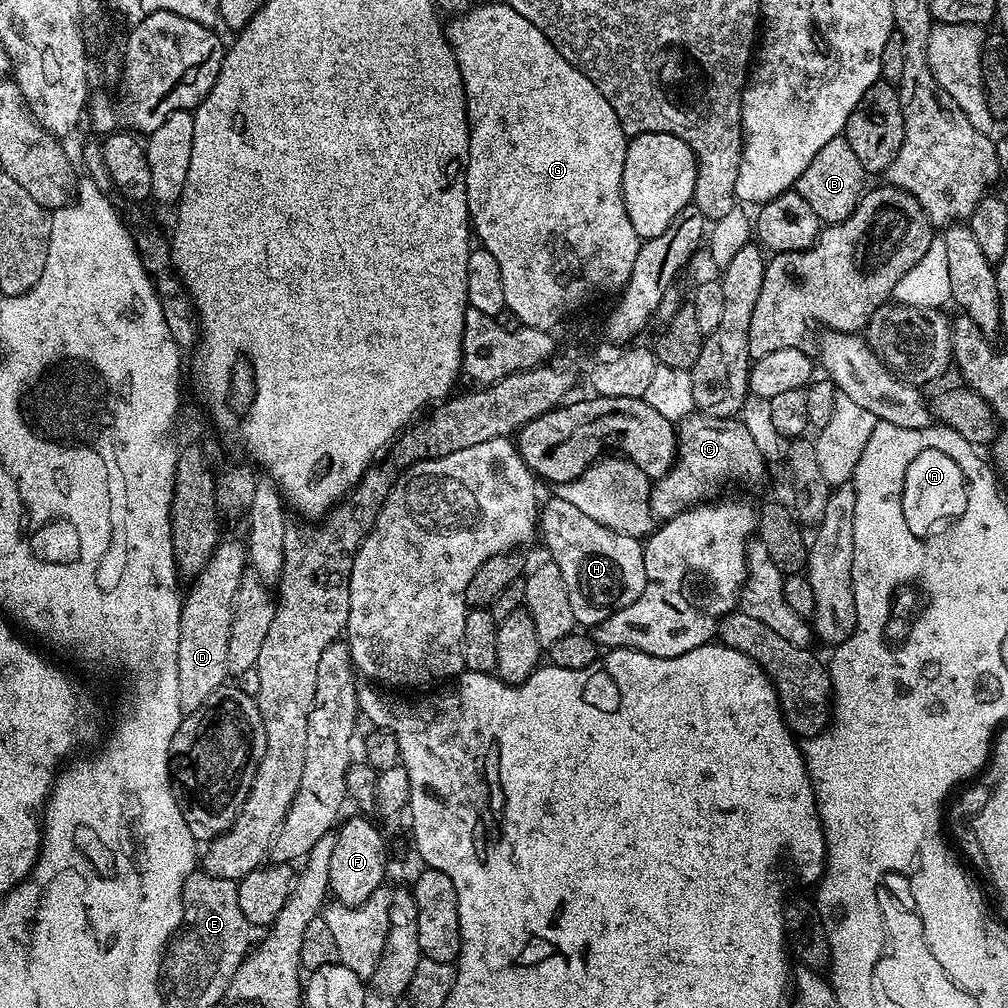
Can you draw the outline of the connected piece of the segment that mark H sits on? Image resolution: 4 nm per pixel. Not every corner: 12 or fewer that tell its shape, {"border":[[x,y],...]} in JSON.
{"border":[[555,495],[538,532],[595,626],[648,584],[644,544]]}

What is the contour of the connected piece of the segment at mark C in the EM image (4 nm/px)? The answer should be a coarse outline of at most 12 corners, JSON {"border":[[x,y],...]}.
{"border":[[743,420],[679,421],[676,462],[652,484],[657,521],[770,465]]}

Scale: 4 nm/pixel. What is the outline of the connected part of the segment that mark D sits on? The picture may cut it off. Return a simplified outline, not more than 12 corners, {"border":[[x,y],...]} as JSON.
{"border":[[221,539],[187,589],[178,698],[198,710],[229,679],[230,626],[250,557]]}

